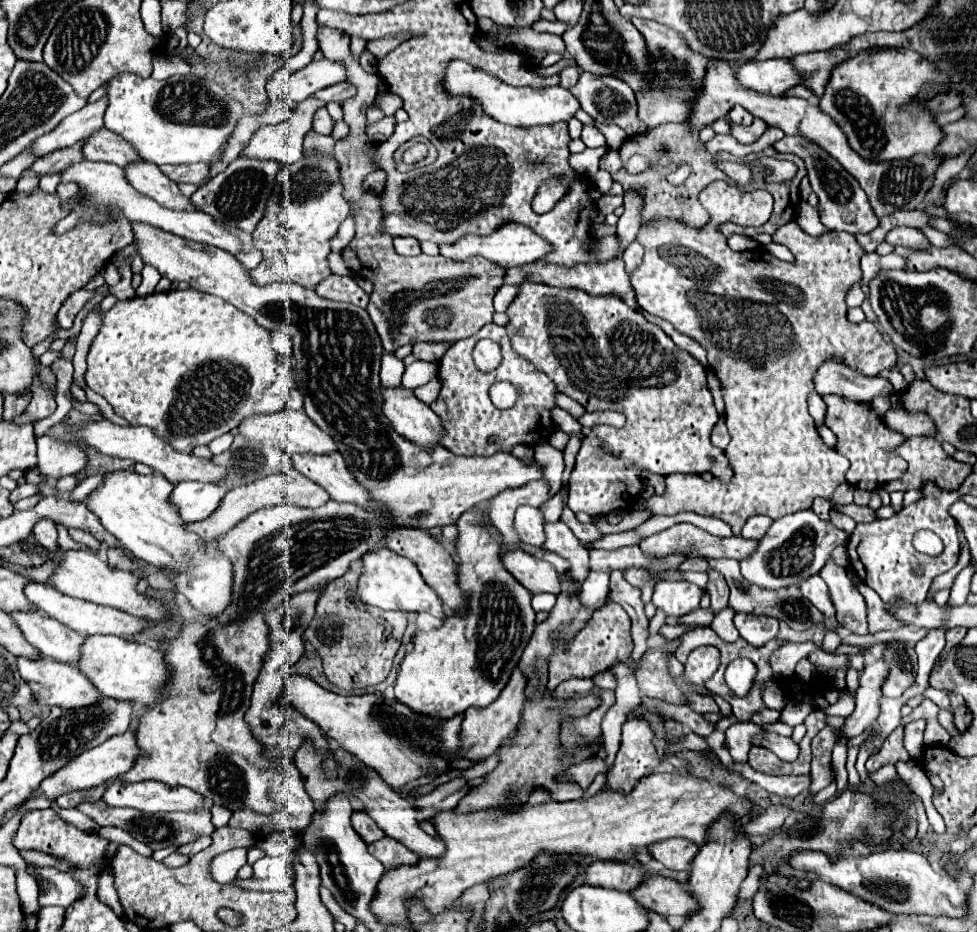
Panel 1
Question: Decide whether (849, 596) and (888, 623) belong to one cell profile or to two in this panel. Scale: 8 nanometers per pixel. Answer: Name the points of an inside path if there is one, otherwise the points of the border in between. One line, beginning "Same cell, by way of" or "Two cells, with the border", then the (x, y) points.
Two cells, with the border (856, 582), (860, 594), (862, 594), (864, 600), (866, 601), (869, 633)

